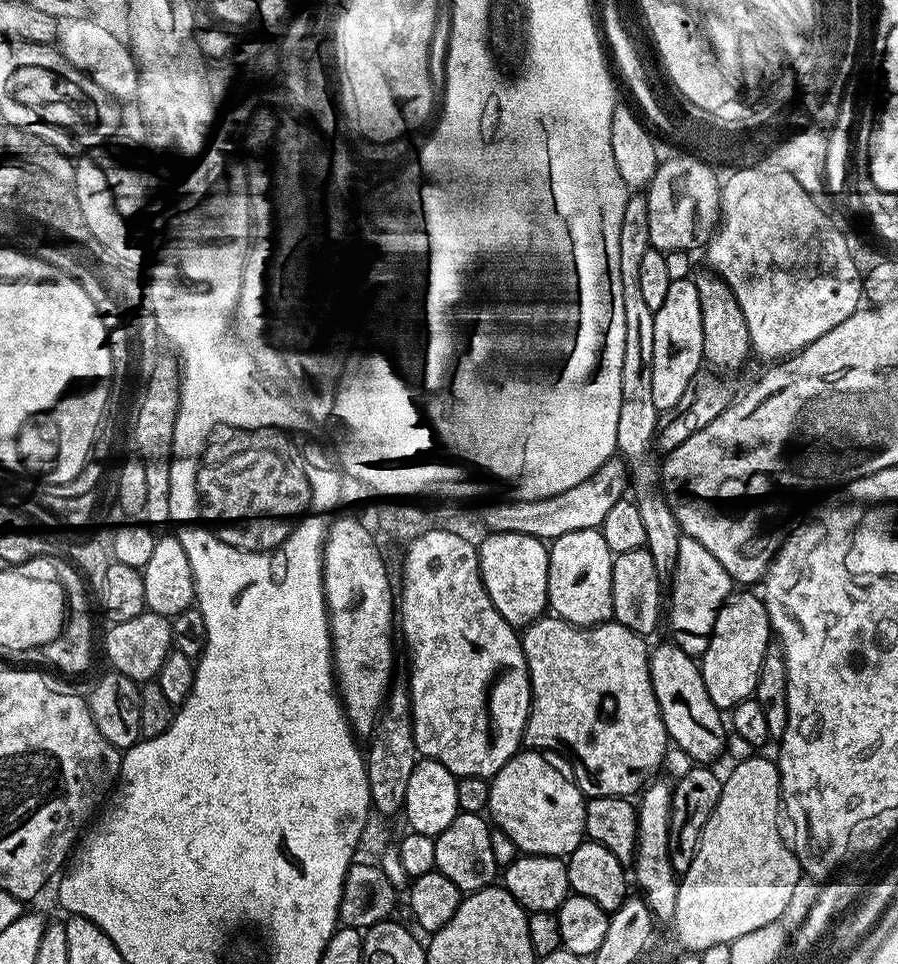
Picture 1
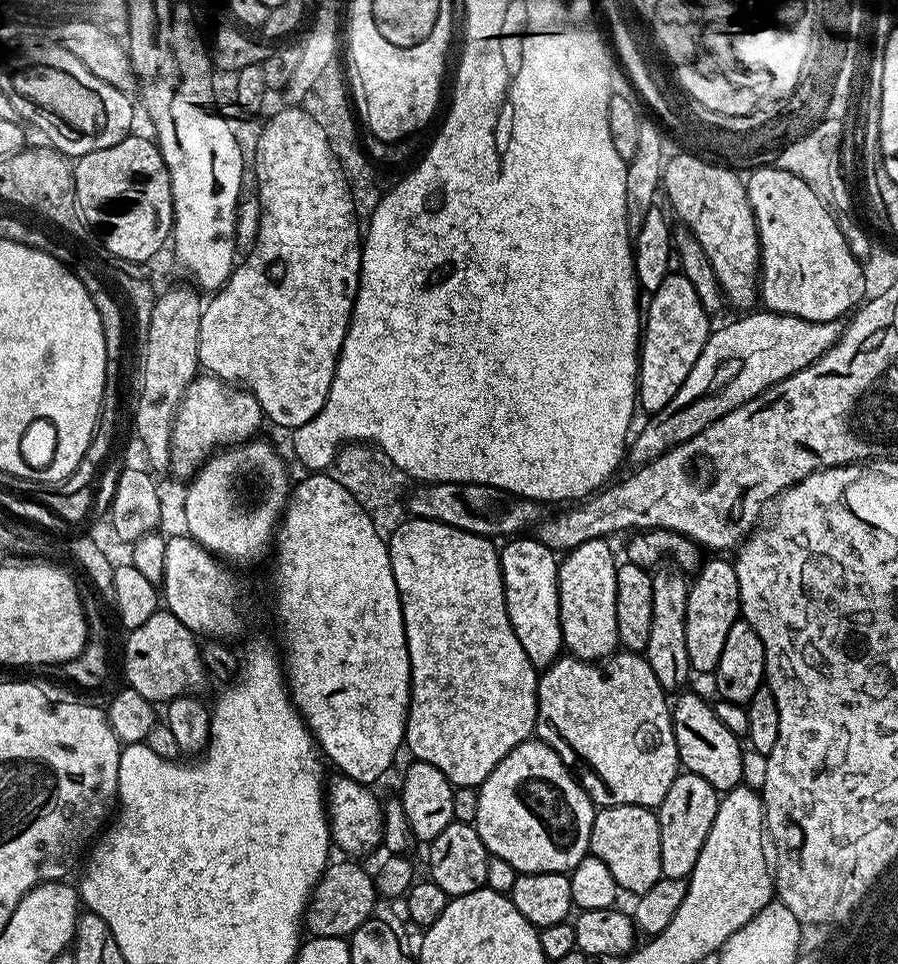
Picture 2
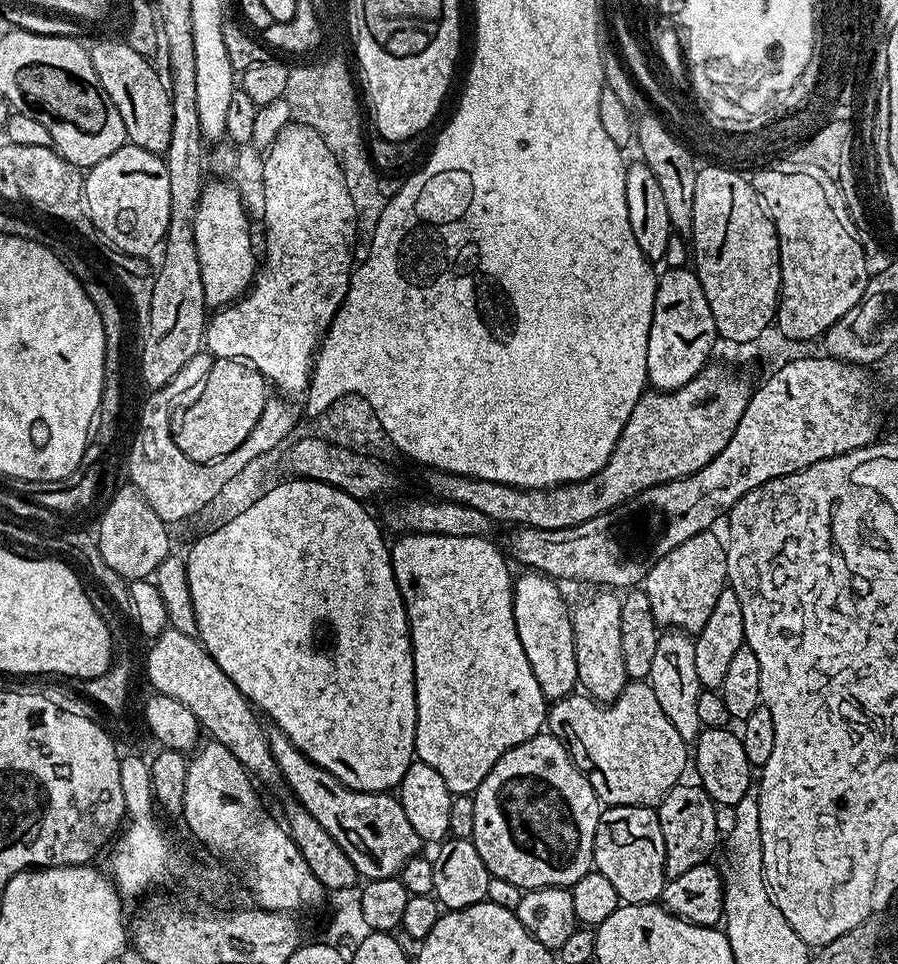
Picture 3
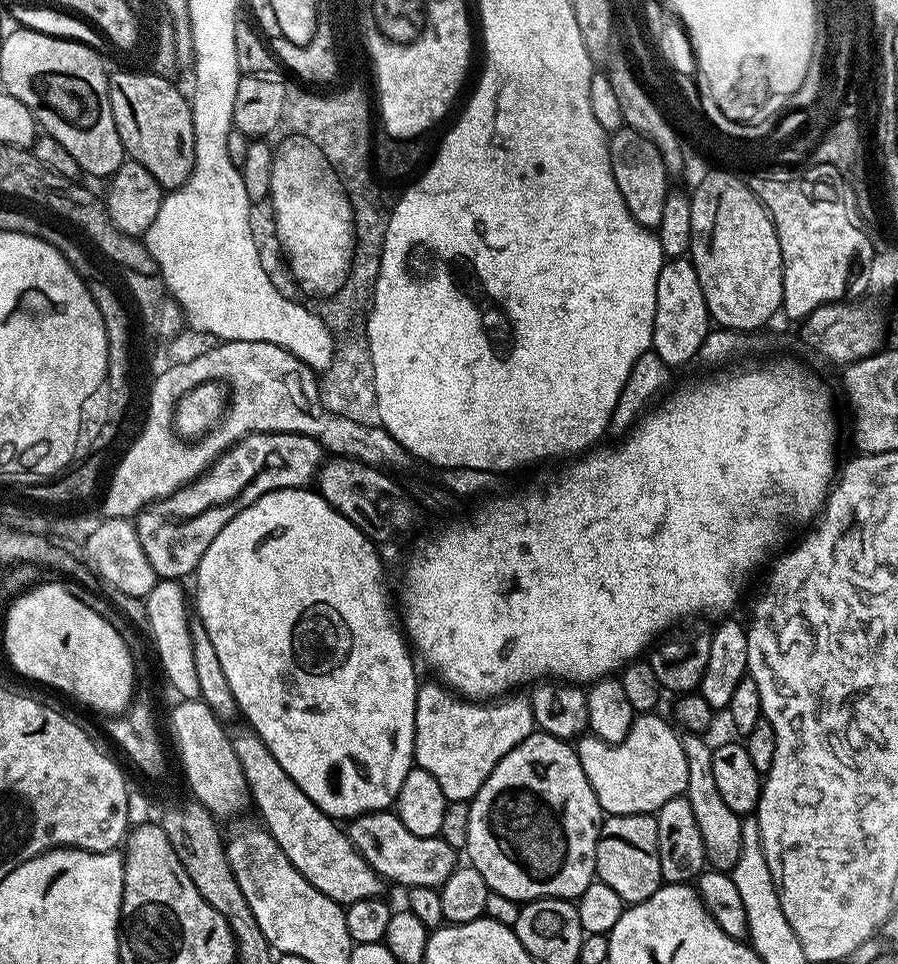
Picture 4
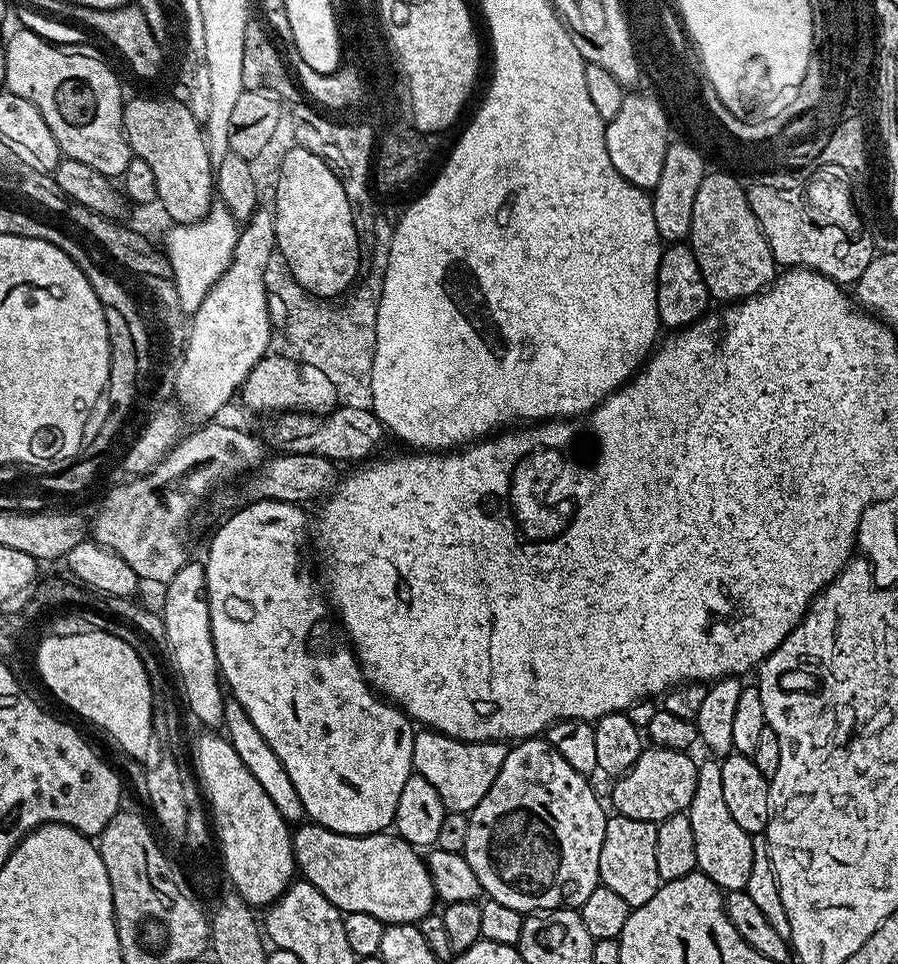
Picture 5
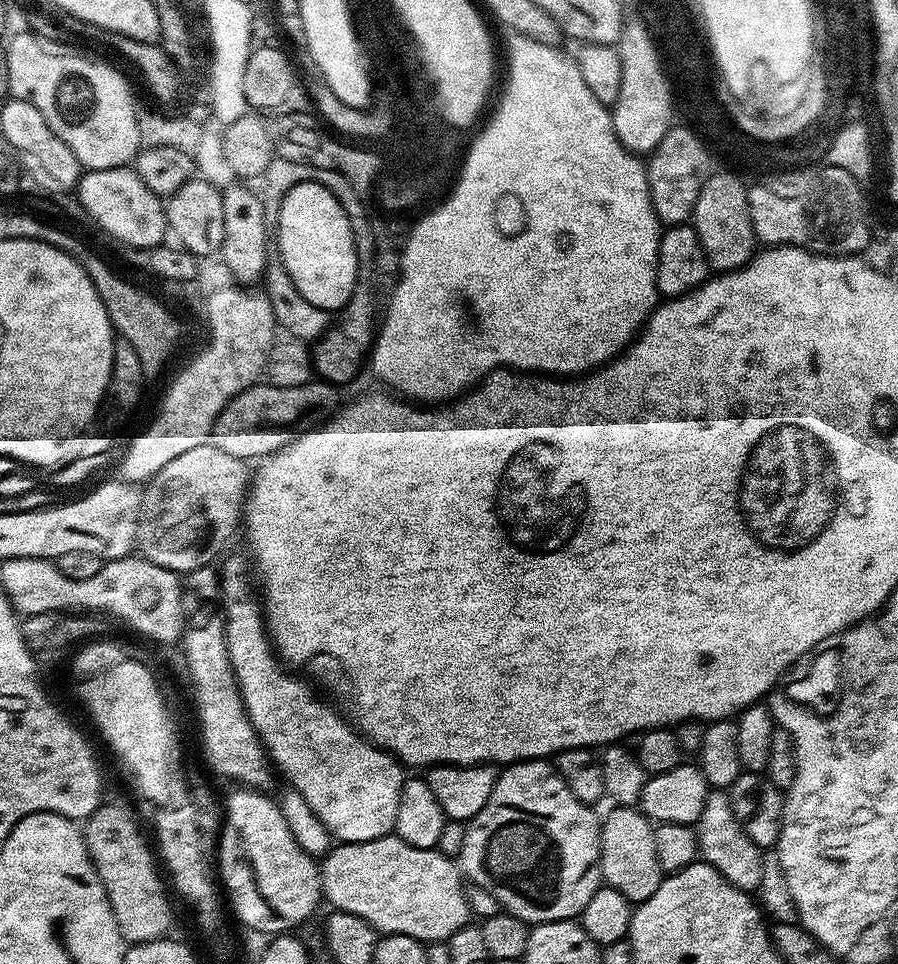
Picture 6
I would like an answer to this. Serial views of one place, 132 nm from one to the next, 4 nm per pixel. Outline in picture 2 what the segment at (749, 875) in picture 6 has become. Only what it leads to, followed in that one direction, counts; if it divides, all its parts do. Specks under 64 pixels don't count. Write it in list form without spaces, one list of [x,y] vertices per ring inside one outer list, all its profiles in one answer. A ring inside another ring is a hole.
[[[660,566],[652,572],[654,586],[654,618],[650,622],[650,642],[646,659],[654,678],[663,686],[665,693],[672,694],[693,675],[686,654],[686,602],[688,601],[689,581],[684,581],[685,573],[679,567]]]

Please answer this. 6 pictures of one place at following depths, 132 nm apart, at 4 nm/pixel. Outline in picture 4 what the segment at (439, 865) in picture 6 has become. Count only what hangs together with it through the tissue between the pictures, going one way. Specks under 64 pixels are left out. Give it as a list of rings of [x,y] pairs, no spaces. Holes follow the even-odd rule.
[[[251,730],[243,731],[232,736],[234,754],[238,754],[238,762],[242,762],[242,774],[248,783],[251,803],[254,808],[256,804],[257,810],[260,811],[260,816],[264,819],[261,820],[263,827],[267,828],[268,833],[274,838],[274,842],[278,842],[278,846],[282,846],[282,854],[286,854],[286,858],[290,858],[293,866],[335,904],[347,906],[362,898],[380,896],[383,893],[383,888],[386,887],[385,881],[367,864],[366,858],[351,843],[347,831],[331,816],[318,810],[318,806],[314,806],[314,802],[310,802],[310,798],[306,798],[306,794],[302,794],[302,790],[298,790],[294,778],[290,778],[286,774],[286,770],[282,770],[278,758],[274,758],[274,754],[270,754],[270,750],[262,742],[260,736]]]

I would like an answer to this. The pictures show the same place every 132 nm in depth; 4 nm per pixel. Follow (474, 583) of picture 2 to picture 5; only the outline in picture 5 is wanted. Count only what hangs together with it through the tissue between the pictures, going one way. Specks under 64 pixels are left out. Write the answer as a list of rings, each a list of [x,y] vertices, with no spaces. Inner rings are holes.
[[[420,730],[414,738],[414,754],[412,766],[415,775],[426,778],[430,786],[442,798],[445,812],[472,813],[486,798],[486,790],[494,786],[494,778],[498,778],[498,770],[502,770],[502,762],[506,762],[509,745],[498,740],[486,742],[466,742],[455,740],[441,732]]]

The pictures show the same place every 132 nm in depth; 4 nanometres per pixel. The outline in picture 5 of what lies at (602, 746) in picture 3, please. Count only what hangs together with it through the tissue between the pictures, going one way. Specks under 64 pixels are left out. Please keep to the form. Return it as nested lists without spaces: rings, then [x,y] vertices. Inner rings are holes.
[[[655,746],[645,747],[644,753],[640,755],[638,762],[634,762],[631,770],[625,772],[613,783],[616,784],[612,788],[612,804],[616,807],[613,809],[626,818],[638,818],[651,824],[656,824],[679,812],[687,813],[690,802],[694,798],[694,786],[698,782],[698,774],[696,773],[698,764],[695,759],[692,761],[690,757],[688,752]]]

